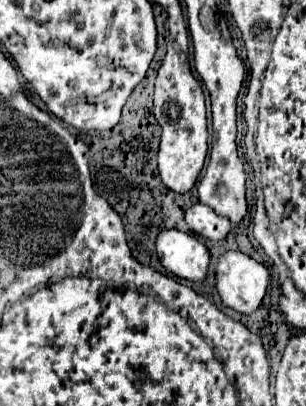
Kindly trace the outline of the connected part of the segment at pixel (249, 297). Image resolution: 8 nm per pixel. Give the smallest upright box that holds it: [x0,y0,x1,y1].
[214,250,270,314]

